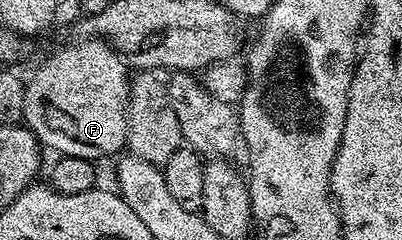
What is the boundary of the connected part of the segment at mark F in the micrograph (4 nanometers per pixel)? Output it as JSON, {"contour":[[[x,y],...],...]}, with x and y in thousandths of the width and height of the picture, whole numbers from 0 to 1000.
{"contour":[[[204,163],[197,188],[164,188],[144,204],[65,338],[60,396],[62,533],[85,550],[97,608],[137,621],[159,654],[246,663],[301,642],[316,617],[313,450],[323,425],[323,321],[316,258],[281,196],[251,163]]]}

